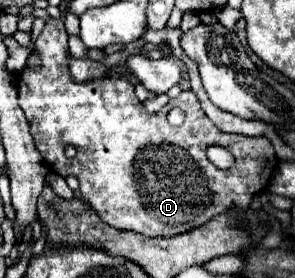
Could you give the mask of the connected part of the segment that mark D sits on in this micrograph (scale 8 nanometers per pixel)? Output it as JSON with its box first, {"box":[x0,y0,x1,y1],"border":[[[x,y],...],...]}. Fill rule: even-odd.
{"box":[16,18,278,238],"border":[[[60,18],[44,20],[44,30],[34,40],[34,52],[40,58],[40,68],[34,70],[26,66],[24,70],[20,70],[16,74],[16,88],[20,108],[26,114],[36,148],[58,176],[78,178],[82,200],[88,202],[108,226],[116,230],[132,230],[150,238],[168,238],[190,232],[210,222],[218,214],[228,212],[230,208],[248,210],[252,196],[268,186],[278,164],[270,140],[264,136],[250,138],[242,134],[220,132],[202,112],[200,102],[192,90],[182,92],[160,112],[150,114],[136,98],[134,84],[122,76],[111,75],[90,82],[76,82],[68,70],[68,32]],[[174,106],[178,106],[186,114],[180,126],[170,126],[166,120],[168,110]],[[68,144],[78,150],[72,160],[64,156],[64,146]],[[208,146],[228,148],[234,156],[234,166],[228,170],[218,170],[206,156]]]}

